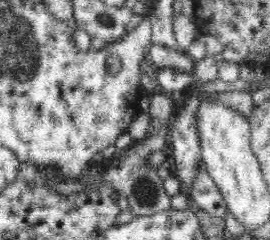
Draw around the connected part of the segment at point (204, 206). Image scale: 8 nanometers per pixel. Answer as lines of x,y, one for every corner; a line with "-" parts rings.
202,164
199,165
199,170
194,175
189,196
194,208
207,211
207,214
211,217
225,220
230,213
227,204
225,204
225,198
219,192
215,180
211,179

